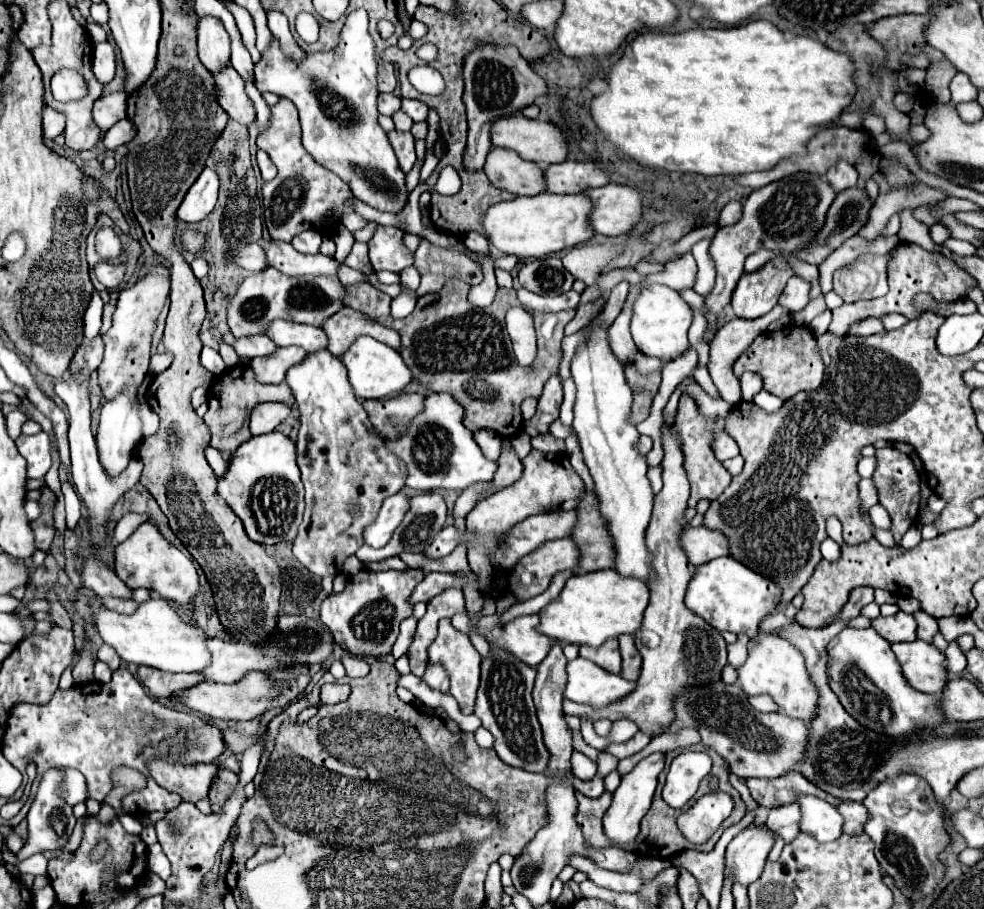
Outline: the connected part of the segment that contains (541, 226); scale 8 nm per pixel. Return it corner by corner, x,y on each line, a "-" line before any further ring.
539,193
533,197
515,197
513,201
501,201
483,217
483,227
487,239
493,247
503,253
517,257
545,257
561,249
571,249
579,243
589,241
595,231
591,231
591,199
585,193
579,195
557,195
557,193

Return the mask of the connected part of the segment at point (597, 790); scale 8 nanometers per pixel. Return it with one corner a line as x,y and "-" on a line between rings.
572,772
560,774
560,776
564,780
570,779
571,783
575,785
575,789
581,791
583,795
587,795
587,797
599,797
599,795
605,791
605,787
603,787
603,777
599,777
599,775
595,775
591,781
581,781
581,779
577,779

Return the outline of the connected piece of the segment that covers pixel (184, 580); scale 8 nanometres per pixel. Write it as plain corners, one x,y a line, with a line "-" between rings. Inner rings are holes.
141,523
135,533
115,547
115,571
123,583
131,589
145,587
155,591
159,597
177,601
179,605
191,605
193,599
199,595
199,577
189,557
185,557
177,547
173,547
161,531
151,523

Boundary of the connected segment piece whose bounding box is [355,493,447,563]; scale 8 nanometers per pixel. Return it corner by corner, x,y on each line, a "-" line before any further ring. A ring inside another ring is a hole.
437,493
417,495
417,497
411,499
411,509
409,509
409,513
405,515
403,523
397,527
397,531
393,533
391,541
389,541
385,547
373,549
373,547
369,547
369,545
363,545
363,547
357,549
355,555
359,557
359,561
369,563
369,561
383,561
383,559
387,559
387,557
393,557
393,555
403,553
403,551
407,551
407,553
423,553
423,551
429,547
429,543
435,539
435,535
443,529
445,517
447,517
447,507
445,507
445,501
443,501
441,495
437,495

